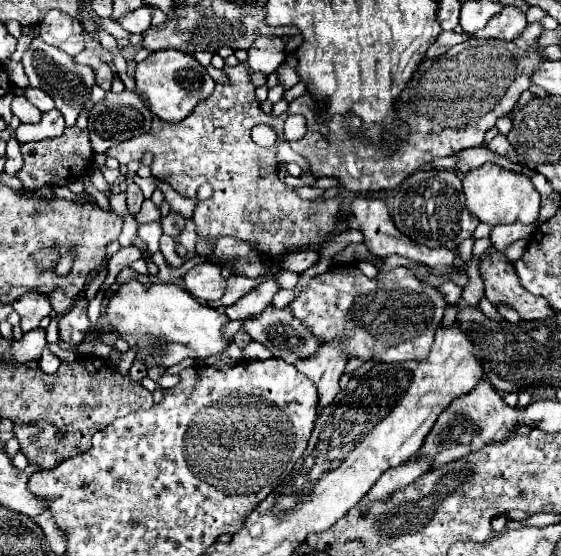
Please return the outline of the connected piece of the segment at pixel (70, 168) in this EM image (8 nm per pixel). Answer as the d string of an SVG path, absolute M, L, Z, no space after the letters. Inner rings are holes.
M72 126L66 128L64 134L58 138L22 144L22 158L24 158L24 168L18 172L18 178L22 180L25 190L34 191L44 184L50 186L68 184L70 180L80 178L92 168L92 146L88 130Z

